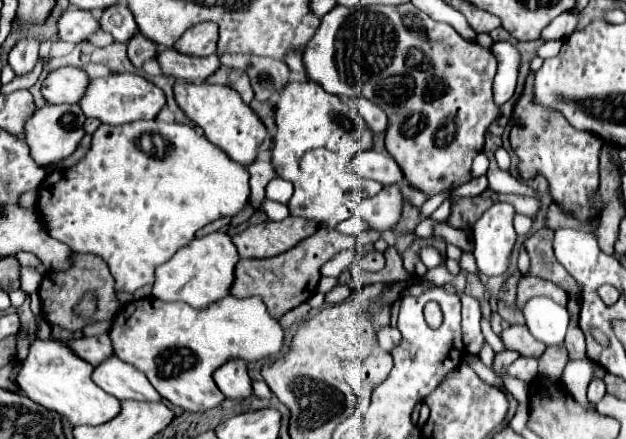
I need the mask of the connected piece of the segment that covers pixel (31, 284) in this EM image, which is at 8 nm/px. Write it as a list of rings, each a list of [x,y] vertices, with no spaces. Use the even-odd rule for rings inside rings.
[[[21,267],[19,269],[19,281],[21,281],[21,289],[25,293],[37,293],[37,289],[39,289],[39,273],[33,267]]]

